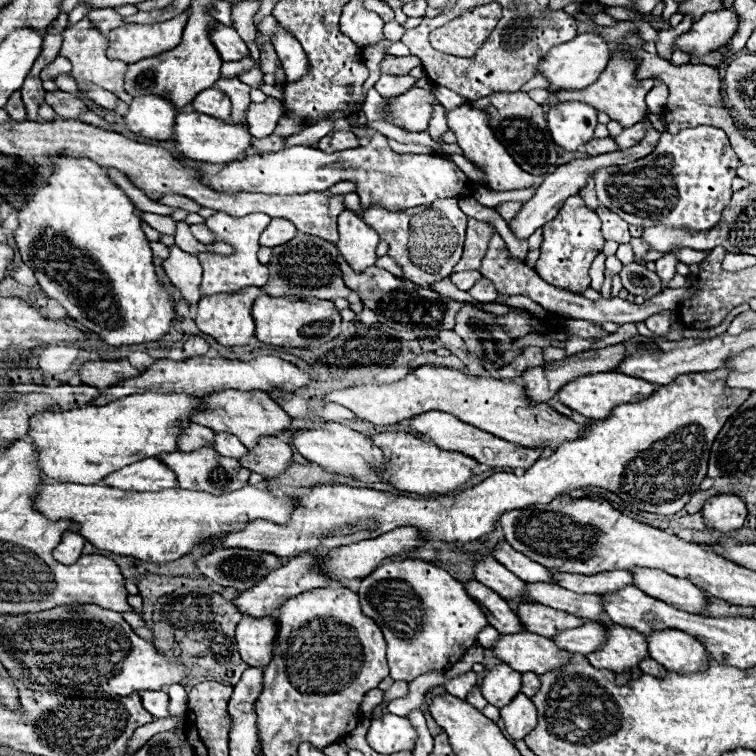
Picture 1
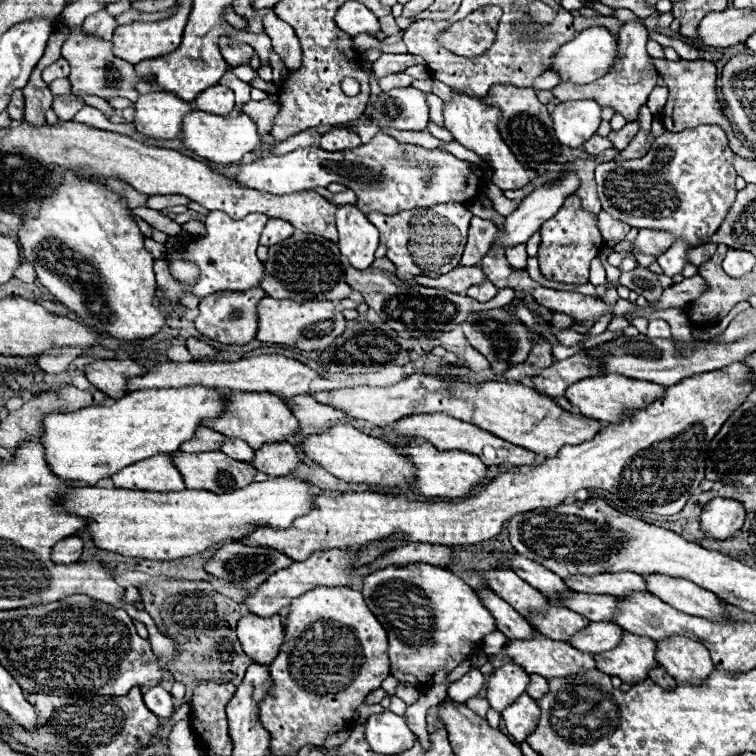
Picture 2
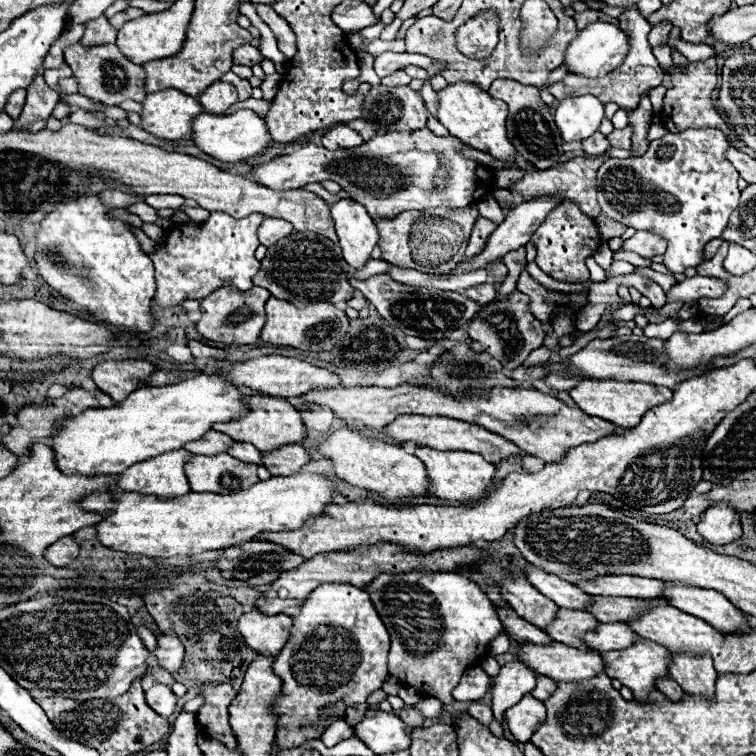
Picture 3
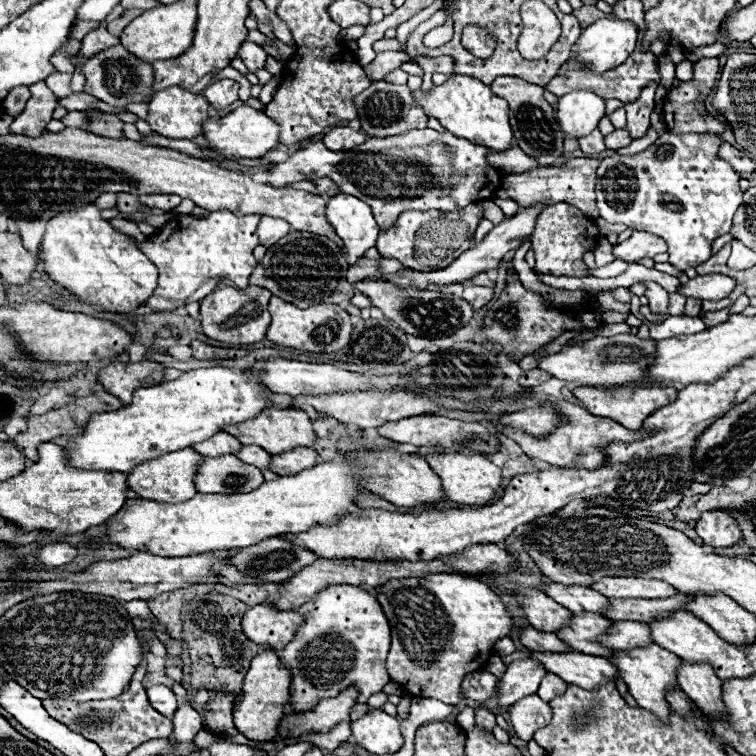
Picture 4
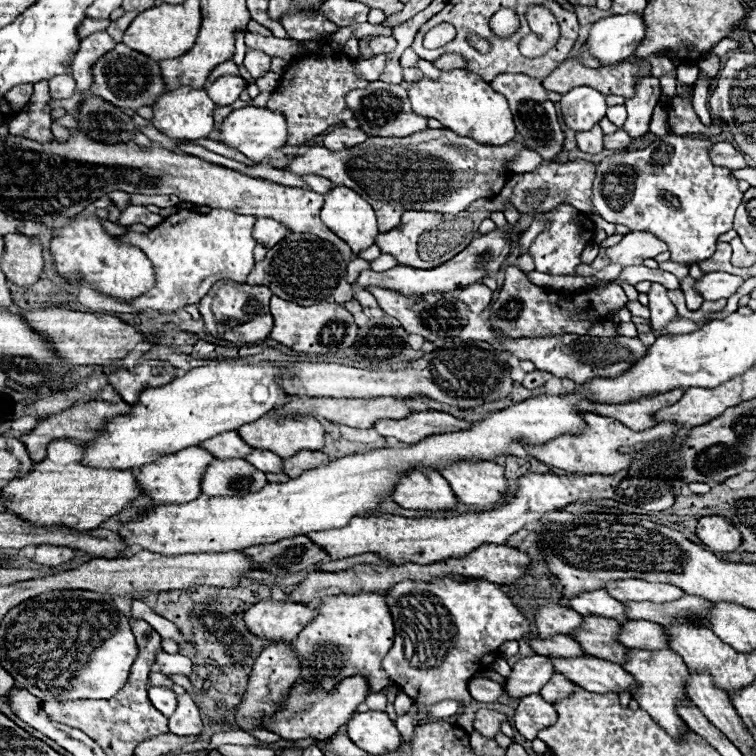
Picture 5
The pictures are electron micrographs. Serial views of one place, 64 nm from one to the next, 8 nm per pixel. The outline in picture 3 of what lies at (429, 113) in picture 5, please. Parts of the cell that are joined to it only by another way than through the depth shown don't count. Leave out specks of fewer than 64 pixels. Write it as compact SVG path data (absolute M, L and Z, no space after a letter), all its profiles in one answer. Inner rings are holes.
M456 82L448 84L446 88L438 90L438 120L448 128L448 132L468 146L490 152L494 158L500 160L510 160L514 158L516 150L508 138L506 132L506 116L508 116L508 106L496 98L492 98L486 90L480 90L480 86L472 82Z

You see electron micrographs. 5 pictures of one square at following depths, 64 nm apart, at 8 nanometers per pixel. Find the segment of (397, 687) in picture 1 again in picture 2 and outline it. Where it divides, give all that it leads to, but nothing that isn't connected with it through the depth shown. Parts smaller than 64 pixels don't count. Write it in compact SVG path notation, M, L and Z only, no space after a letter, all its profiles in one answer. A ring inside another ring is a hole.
M400 682L398 688L396 688L396 696L402 698L406 704L412 704L412 702L418 700L420 690L416 690L412 684L404 684L404 682Z

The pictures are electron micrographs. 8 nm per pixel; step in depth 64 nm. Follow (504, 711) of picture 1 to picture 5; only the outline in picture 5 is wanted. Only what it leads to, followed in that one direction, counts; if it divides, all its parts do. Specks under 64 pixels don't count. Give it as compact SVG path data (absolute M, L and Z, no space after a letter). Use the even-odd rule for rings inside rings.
M540 694L524 696L514 714L514 728L526 738L534 740L536 734L548 726L556 724L556 708L554 704L540 698Z

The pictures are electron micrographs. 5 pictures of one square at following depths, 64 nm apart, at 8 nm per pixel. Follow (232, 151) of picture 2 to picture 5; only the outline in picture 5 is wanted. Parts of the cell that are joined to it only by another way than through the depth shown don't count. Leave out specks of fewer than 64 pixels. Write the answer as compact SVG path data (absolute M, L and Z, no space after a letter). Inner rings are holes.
M246 106L240 110L234 110L222 124L220 134L216 138L218 142L224 142L232 148L236 148L238 152L242 152L246 158L254 160L254 162L262 162L268 160L272 152L280 150L282 146L286 146L288 140L288 122L286 116L282 112L274 112L268 108L258 108L258 106Z

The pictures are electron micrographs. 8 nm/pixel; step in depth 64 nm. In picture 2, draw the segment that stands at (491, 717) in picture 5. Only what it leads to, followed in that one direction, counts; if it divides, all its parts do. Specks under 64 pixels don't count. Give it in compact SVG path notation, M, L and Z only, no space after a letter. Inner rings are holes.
M470 698L470 700L466 702L466 706L468 706L474 714L478 714L480 718L486 718L486 712L488 712L488 708L490 708L488 700L484 700L484 698Z

